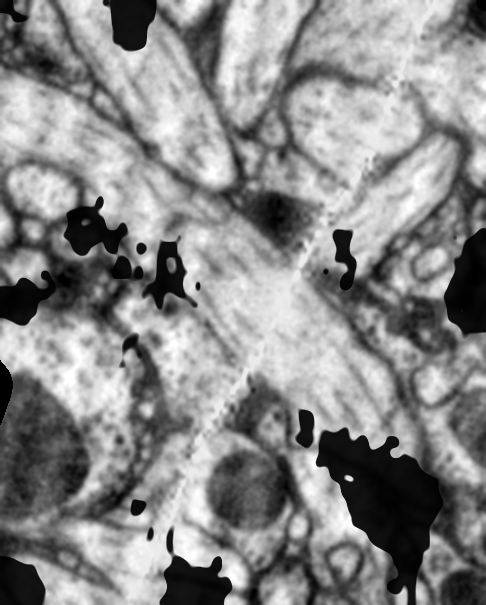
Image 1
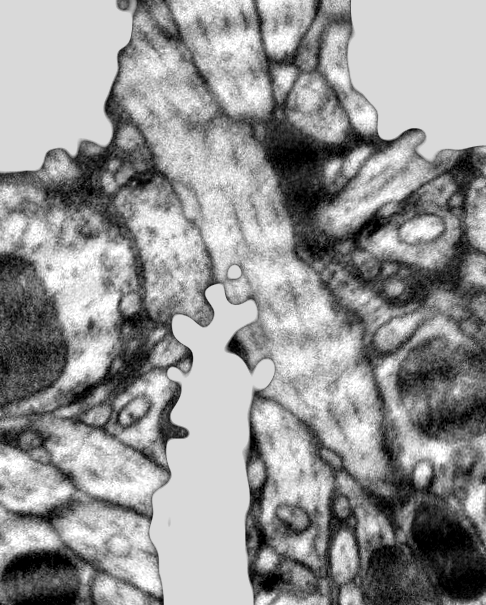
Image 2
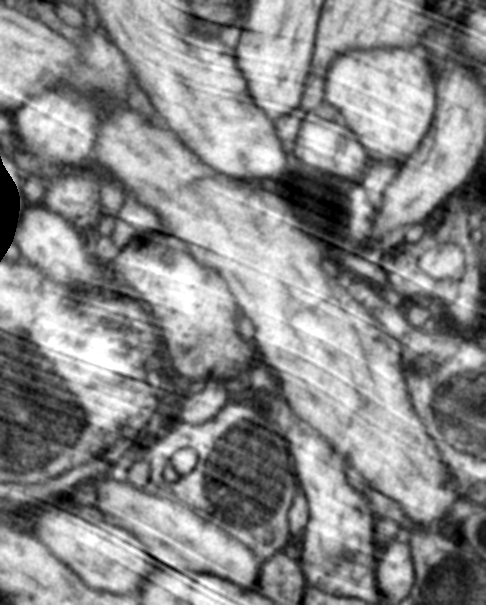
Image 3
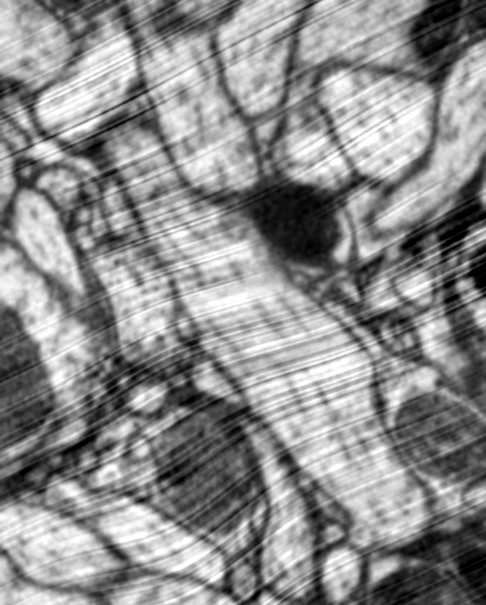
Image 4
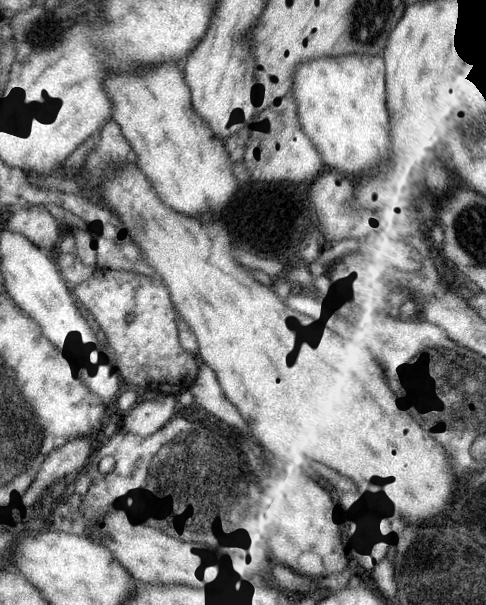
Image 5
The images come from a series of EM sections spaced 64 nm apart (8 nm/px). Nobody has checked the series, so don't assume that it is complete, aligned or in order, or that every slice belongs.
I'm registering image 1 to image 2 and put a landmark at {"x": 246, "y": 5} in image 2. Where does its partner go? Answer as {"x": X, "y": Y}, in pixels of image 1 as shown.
{"x": 203, "y": 94}

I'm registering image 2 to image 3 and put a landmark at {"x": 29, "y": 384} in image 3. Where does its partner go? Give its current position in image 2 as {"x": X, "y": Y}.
{"x": 26, "y": 324}

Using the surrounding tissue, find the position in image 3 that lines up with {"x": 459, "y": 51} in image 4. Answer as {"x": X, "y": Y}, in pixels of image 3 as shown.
{"x": 457, "y": 20}

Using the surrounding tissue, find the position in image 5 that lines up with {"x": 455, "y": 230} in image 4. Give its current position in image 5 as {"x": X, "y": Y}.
{"x": 424, "y": 200}

